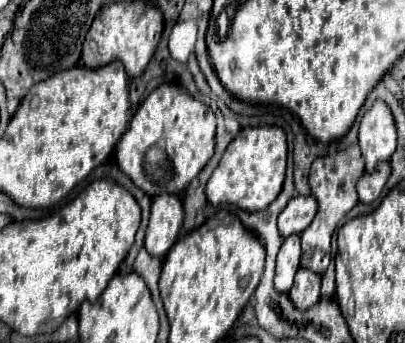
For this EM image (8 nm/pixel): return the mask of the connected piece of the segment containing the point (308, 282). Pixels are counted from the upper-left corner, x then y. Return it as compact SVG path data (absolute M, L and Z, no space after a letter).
M300 268L288 296L298 310L308 310L320 300L320 276L312 270Z

